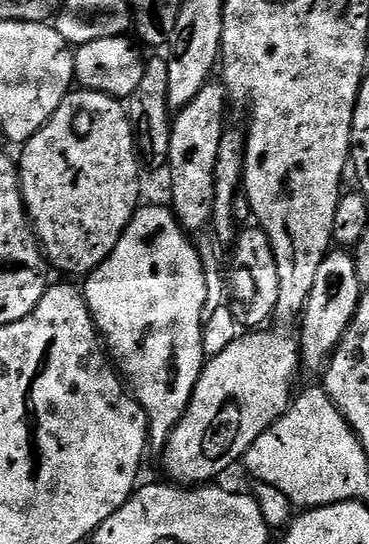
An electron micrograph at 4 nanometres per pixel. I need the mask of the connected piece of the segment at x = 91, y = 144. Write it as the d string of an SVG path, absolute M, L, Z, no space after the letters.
M84 88L74 89L65 97L63 104L59 104L59 108L51 116L51 120L47 120L45 127L39 132L35 132L35 136L31 136L31 140L24 142L20 150L19 173L21 176L21 195L25 201L25 213L29 215L33 233L37 236L37 241L47 259L48 265L52 269L54 266L55 269L62 270L65 274L89 275L99 264L103 264L103 260L107 260L107 256L111 256L115 244L119 244L127 224L132 220L133 213L139 209L139 203L142 201L142 199L140 200L141 178L137 175L137 170L139 171L139 155L133 141L133 126L129 123L126 107L118 99L106 94Z

